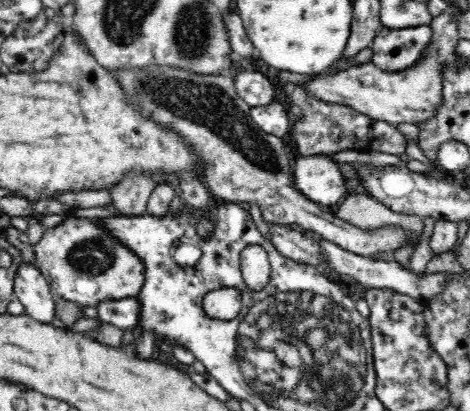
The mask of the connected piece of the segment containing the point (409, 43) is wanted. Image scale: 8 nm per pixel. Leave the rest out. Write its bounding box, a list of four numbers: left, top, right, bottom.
[370,25,430,72]

